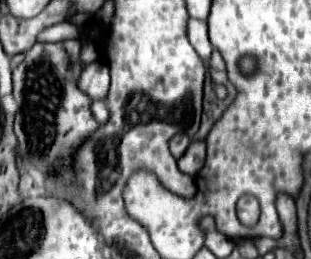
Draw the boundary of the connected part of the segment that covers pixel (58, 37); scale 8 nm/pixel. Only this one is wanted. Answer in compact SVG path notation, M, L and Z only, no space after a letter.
M60 22L60 24L44 28L38 34L36 42L62 42L62 40L68 40L68 38L78 38L78 28L74 28L68 22Z

